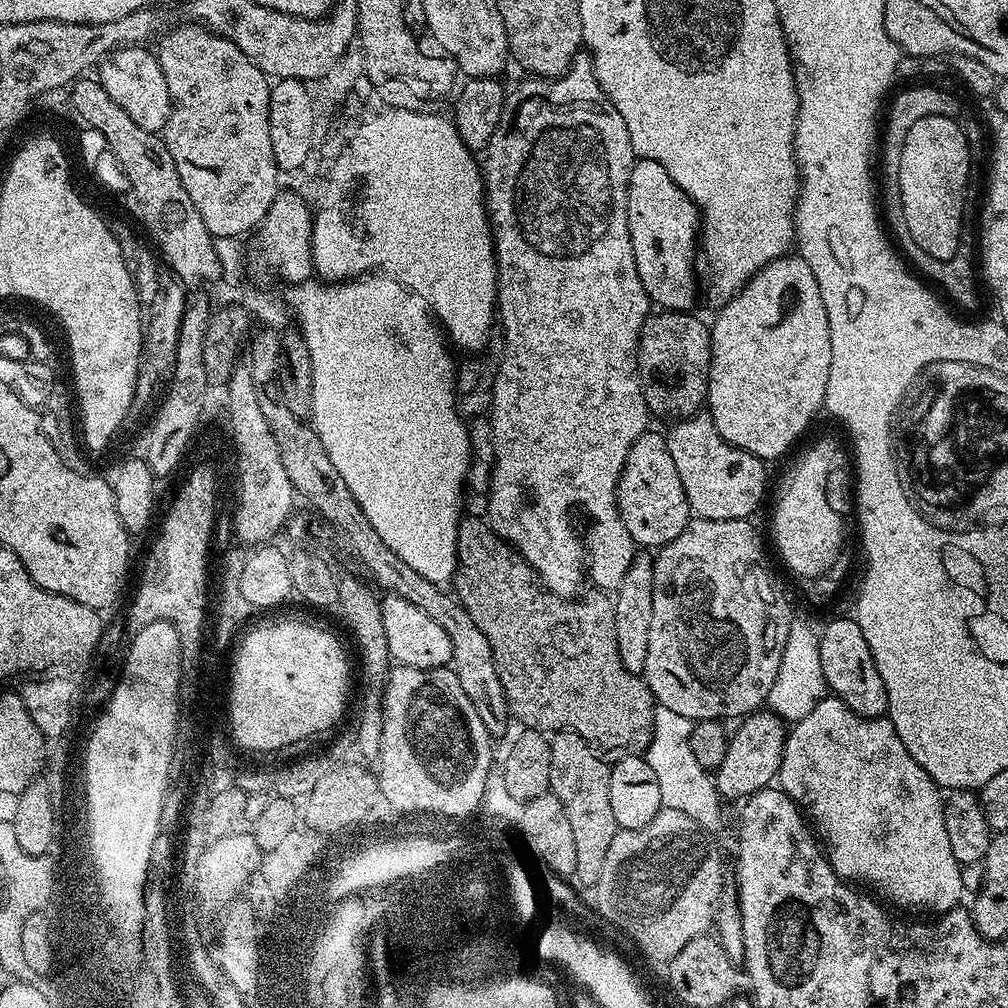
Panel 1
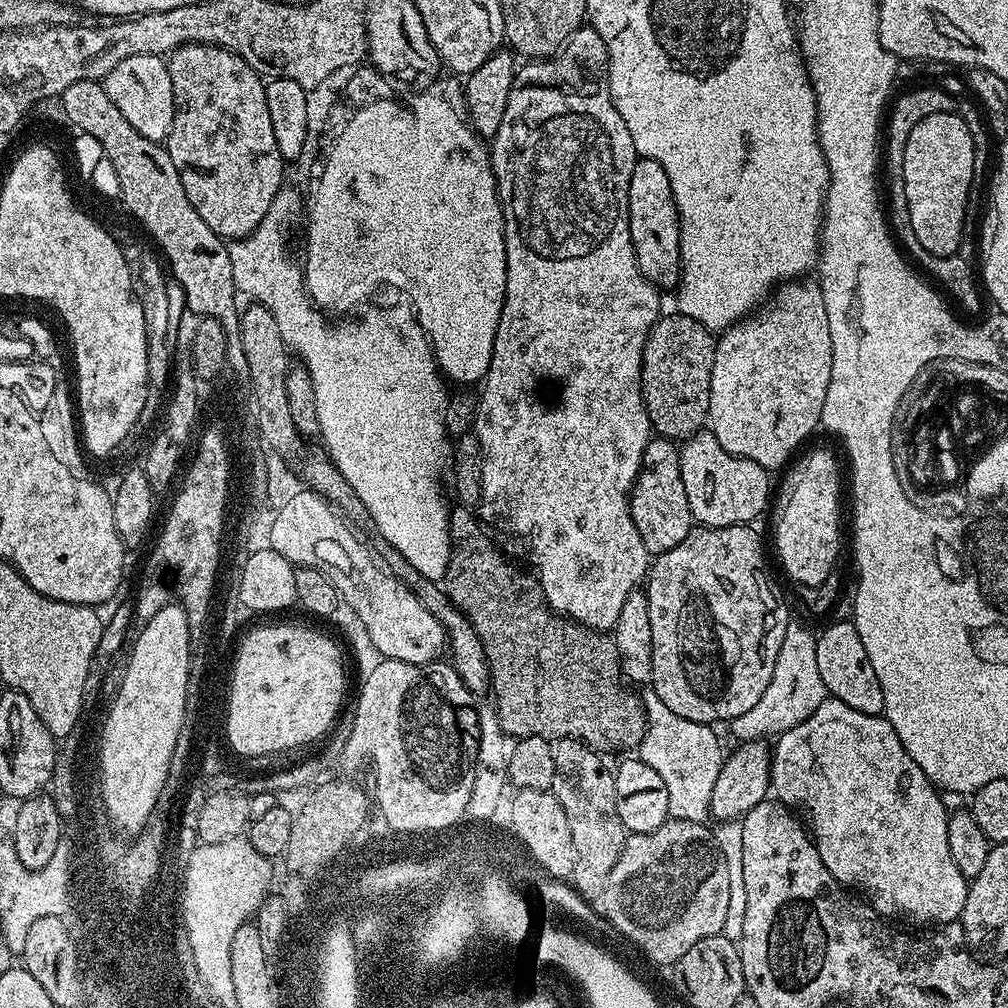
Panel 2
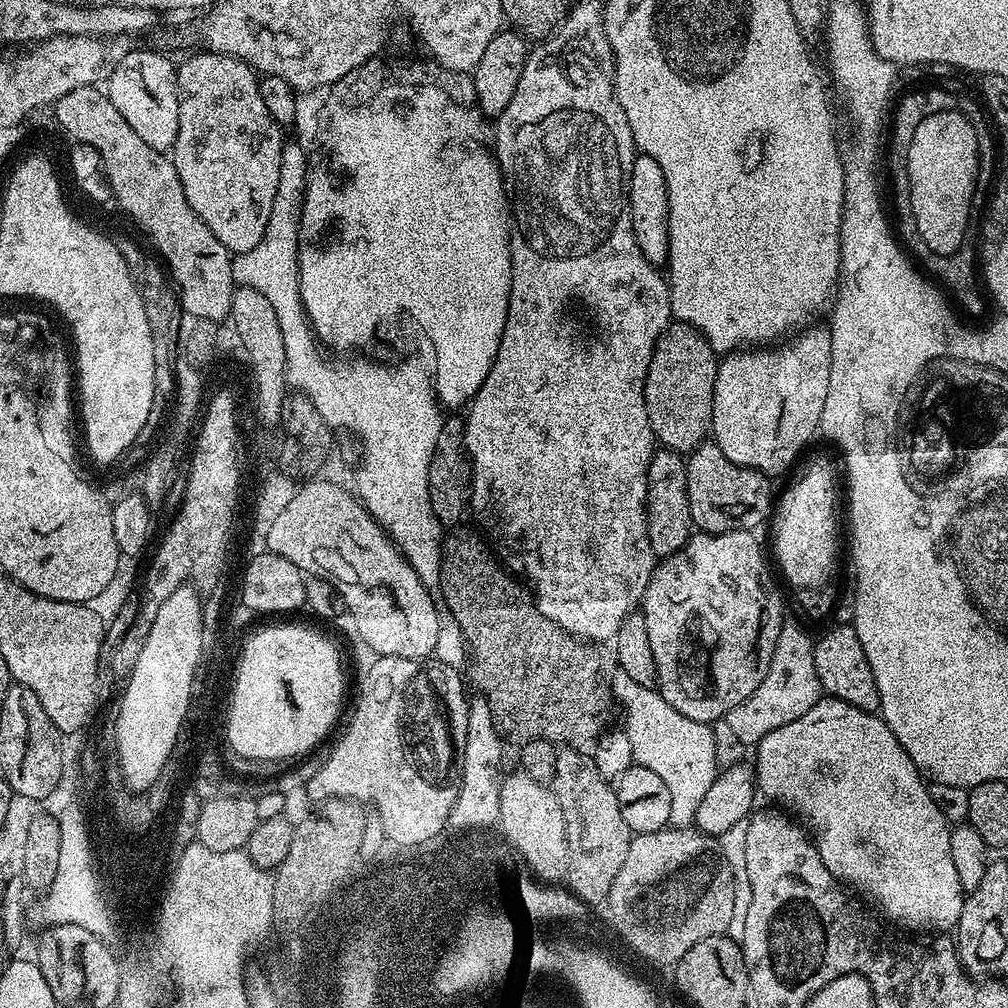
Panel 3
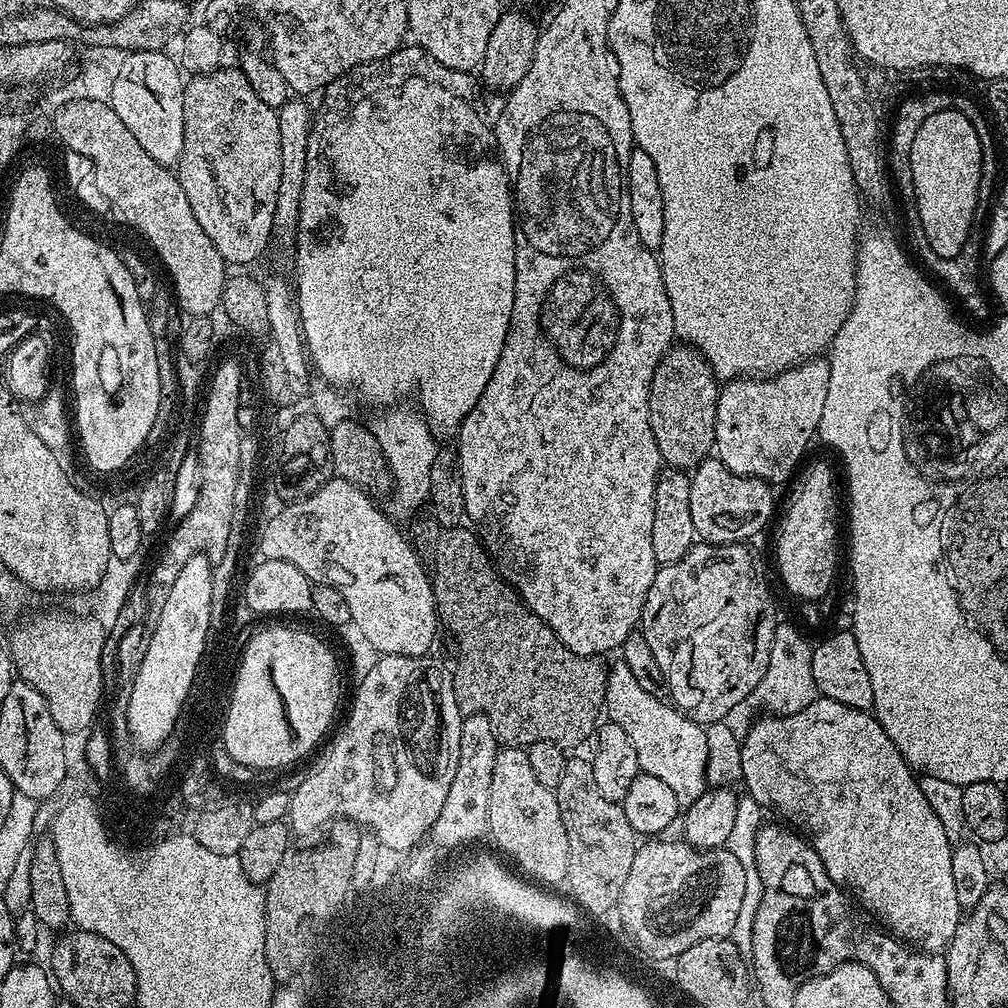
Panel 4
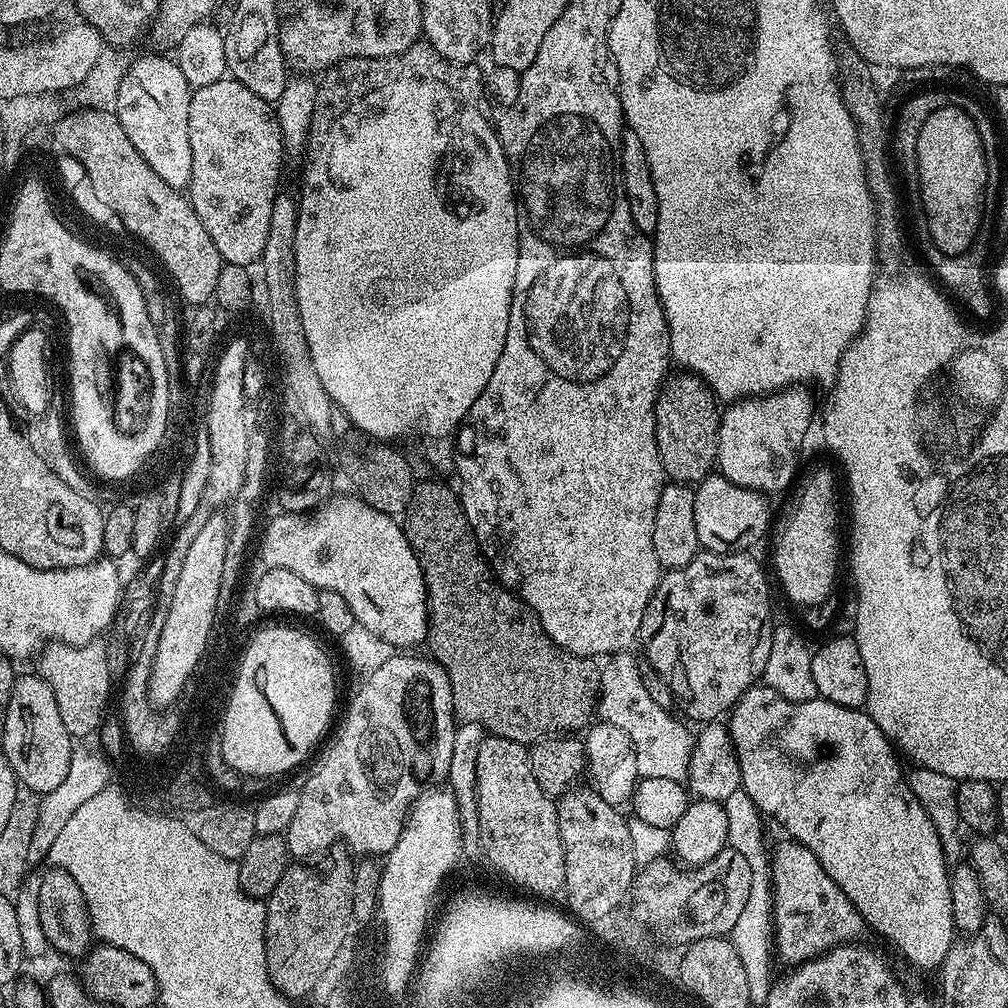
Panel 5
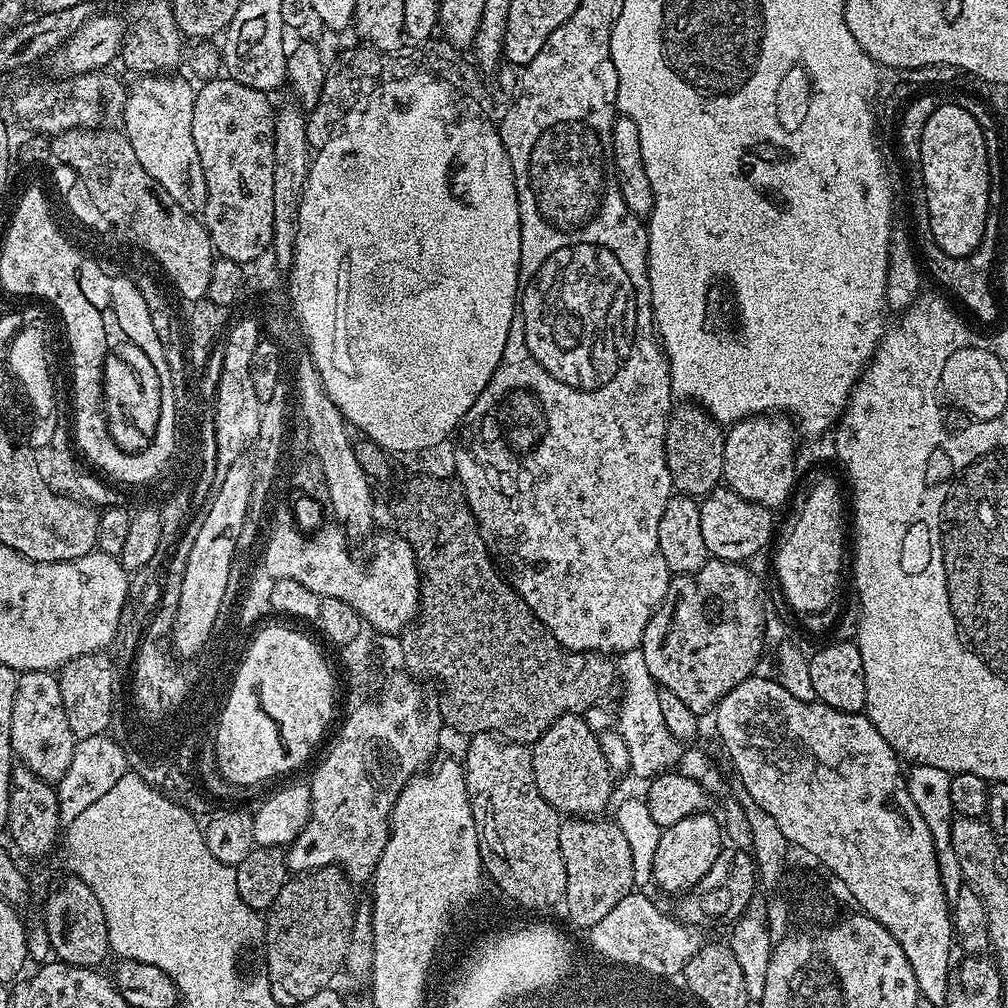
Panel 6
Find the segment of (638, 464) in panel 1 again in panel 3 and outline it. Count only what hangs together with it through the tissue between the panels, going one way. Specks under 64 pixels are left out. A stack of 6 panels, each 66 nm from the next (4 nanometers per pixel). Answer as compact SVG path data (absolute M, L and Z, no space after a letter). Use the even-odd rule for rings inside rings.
M661 447L653 451L648 467L648 537L652 552L658 558L673 556L693 535L694 525L688 501L688 466L679 452Z

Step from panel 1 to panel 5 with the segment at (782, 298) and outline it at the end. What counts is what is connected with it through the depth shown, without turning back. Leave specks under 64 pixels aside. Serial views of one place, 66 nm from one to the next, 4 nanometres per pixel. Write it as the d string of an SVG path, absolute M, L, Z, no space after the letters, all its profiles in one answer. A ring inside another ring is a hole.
M793 386L782 388L778 392L769 392L766 396L750 396L729 403L720 417L720 437L716 455L719 475L738 486L765 494L780 492L783 488L791 489L798 476L796 463L800 460L800 447L808 436L808 427L812 424L812 411L816 408L808 390L804 386Z

